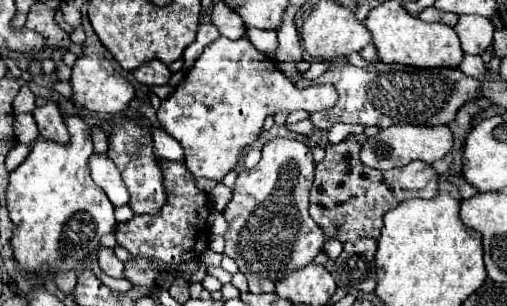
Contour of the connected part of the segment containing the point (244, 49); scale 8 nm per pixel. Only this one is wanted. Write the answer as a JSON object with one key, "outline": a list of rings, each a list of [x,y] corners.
{"outline":[[[220,36],[204,49],[174,93],[162,101],[158,121],[184,147],[186,167],[194,177],[220,183],[236,167],[240,151],[258,139],[268,115],[296,109],[324,111],[336,103],[338,95],[332,85],[298,89],[276,65],[250,65],[250,61],[265,59],[246,37],[233,41]]]}

